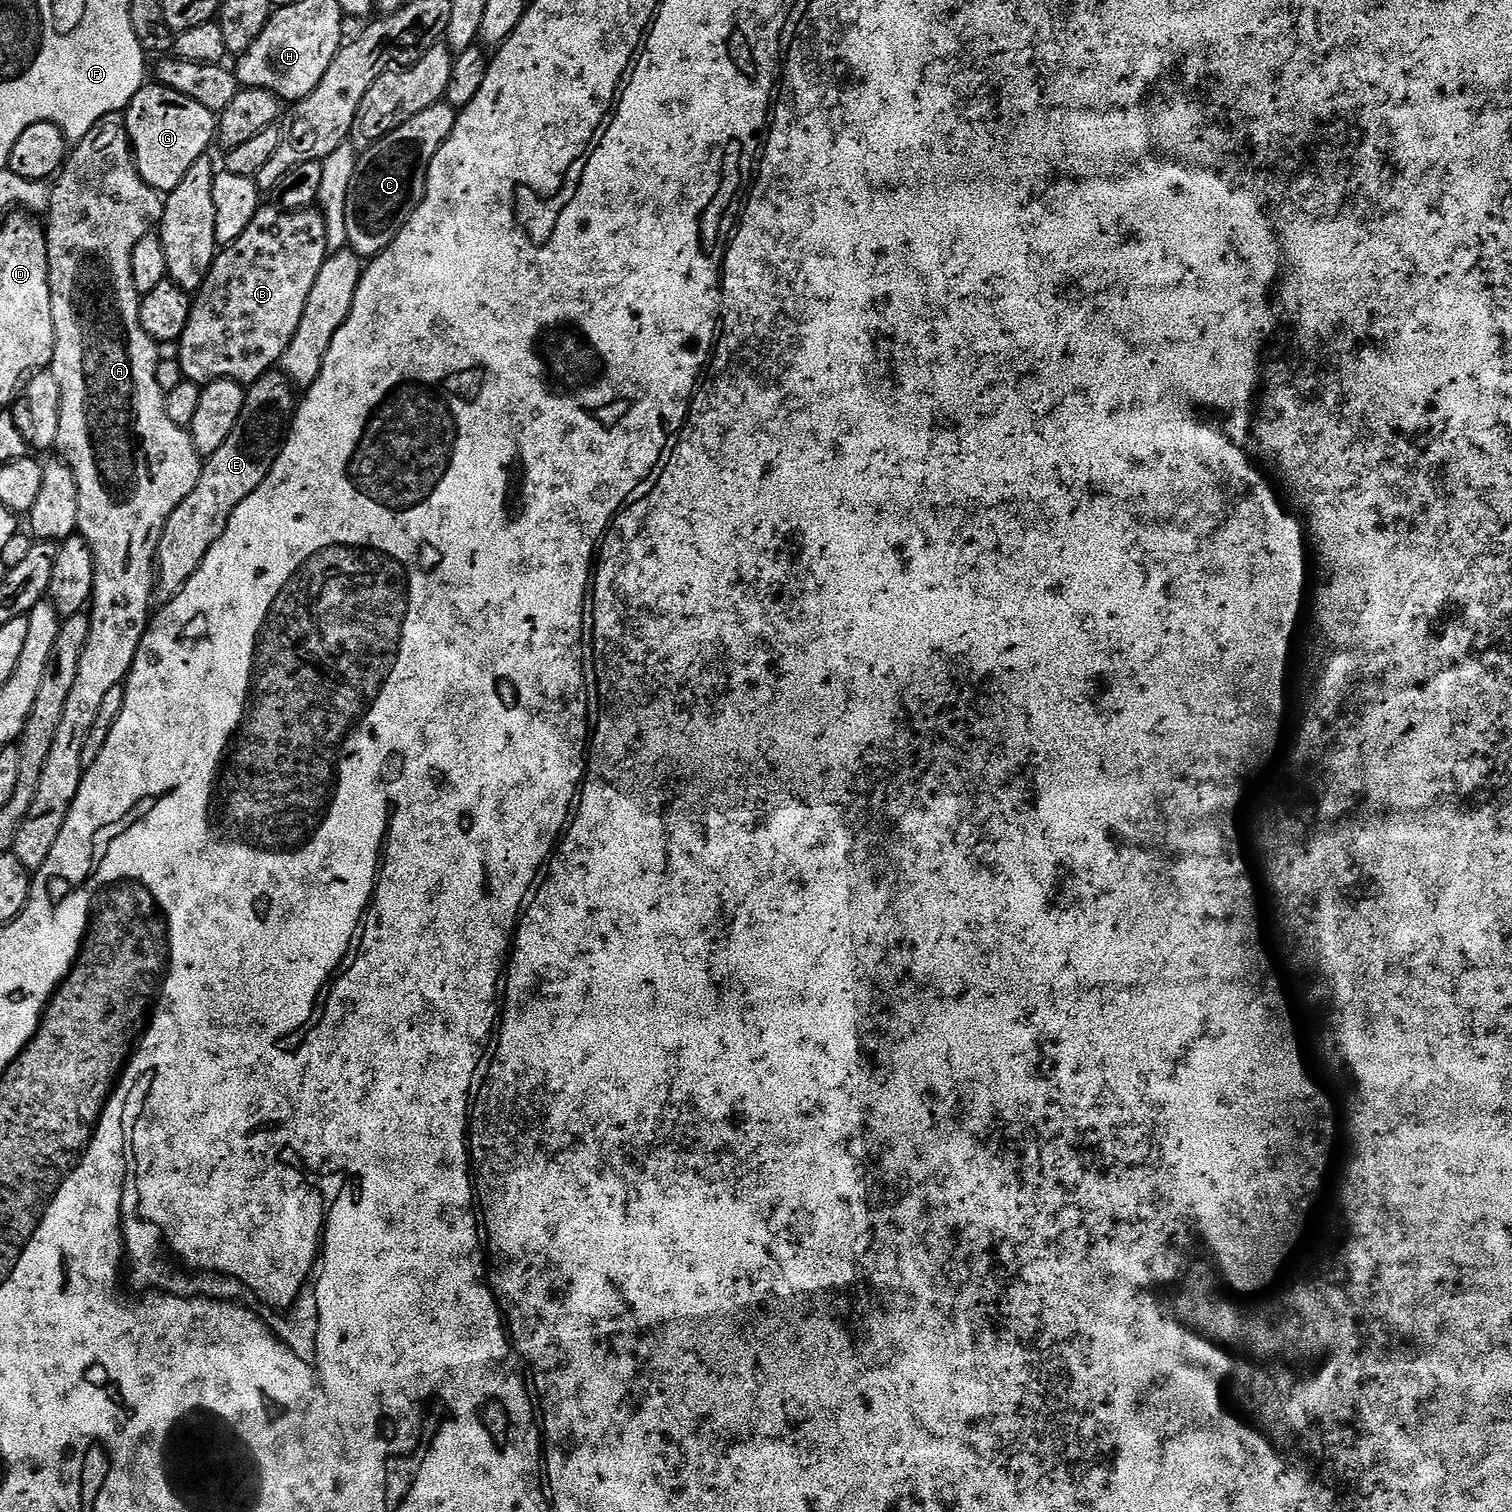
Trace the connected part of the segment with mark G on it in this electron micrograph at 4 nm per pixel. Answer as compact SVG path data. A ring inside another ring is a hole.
M155 82L134 94L124 112L124 121L142 182L161 194L175 190L178 182L186 178L186 170L206 155L218 136L217 113L206 110L206 106L194 102L194 98L186 98L186 94L178 94L178 90L164 88Z

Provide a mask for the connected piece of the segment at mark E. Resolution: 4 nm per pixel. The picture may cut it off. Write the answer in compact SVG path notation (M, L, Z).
M279 370L260 376L245 391L242 414L234 430L230 430L230 438L226 438L226 442L222 442L222 446L203 461L198 486L178 502L178 510L170 514L162 530L154 569L154 596L157 601L167 602L178 595L198 566L202 566L202 558L206 558L210 546L222 538L222 530L226 530L230 514L234 514L234 510L238 510L238 506L242 506L258 486L262 486L266 474L270 474L278 454L284 449L284 439L288 437L288 429L298 407L295 394L288 377Z

